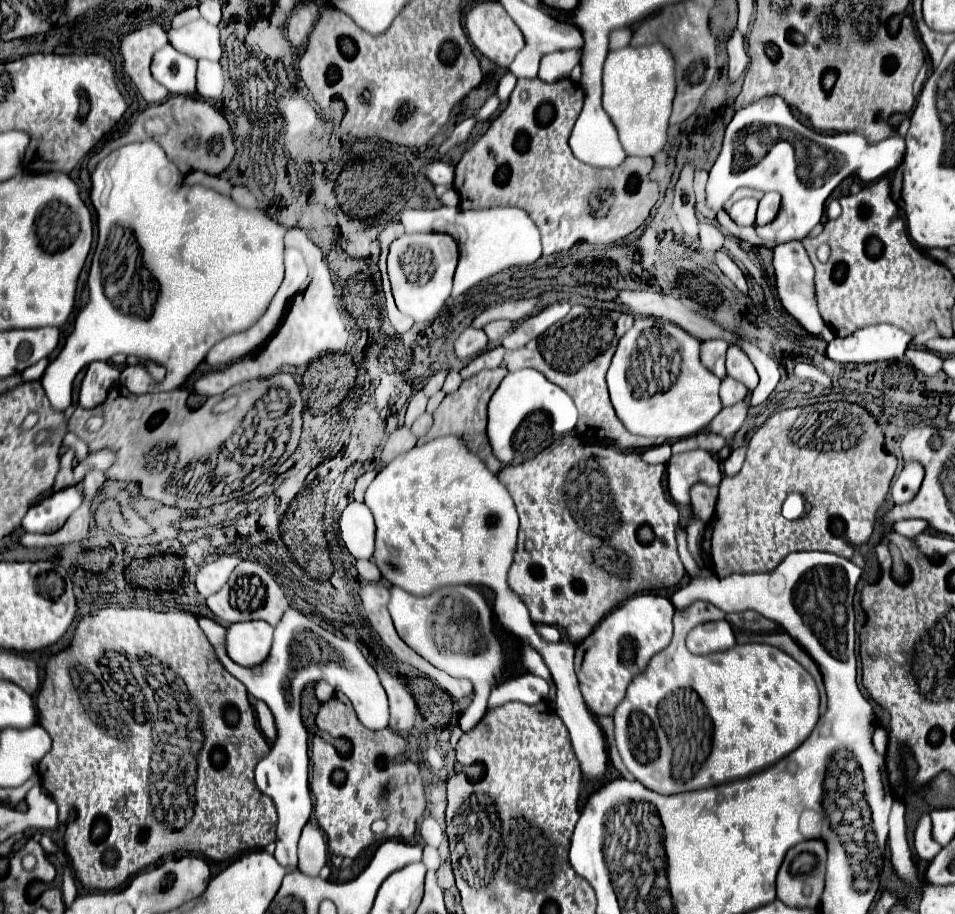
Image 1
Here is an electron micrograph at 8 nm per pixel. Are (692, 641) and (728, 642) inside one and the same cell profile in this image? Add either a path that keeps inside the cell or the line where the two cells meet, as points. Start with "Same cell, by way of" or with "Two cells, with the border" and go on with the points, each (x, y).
Same cell, by way of (710, 637)

